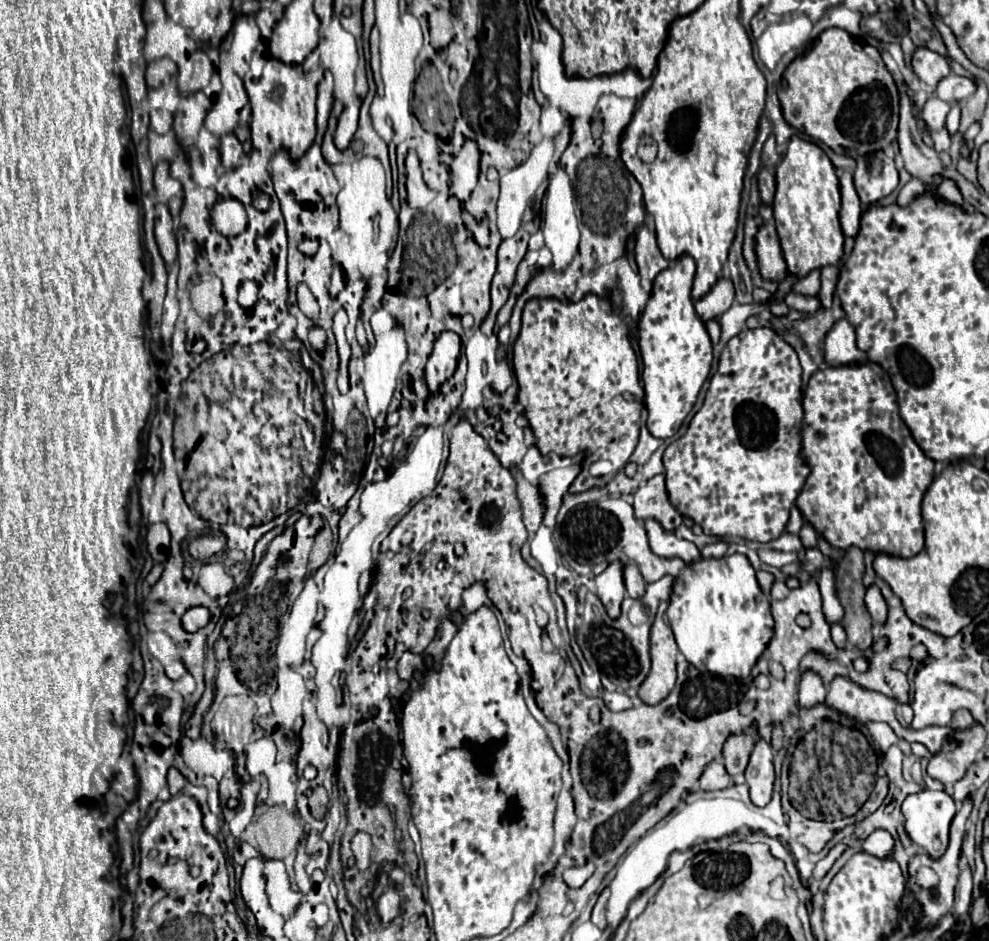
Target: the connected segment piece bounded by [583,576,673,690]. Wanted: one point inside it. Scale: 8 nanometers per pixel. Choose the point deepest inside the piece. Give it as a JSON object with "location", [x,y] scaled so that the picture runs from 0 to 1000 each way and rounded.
{"location":[628,691]}

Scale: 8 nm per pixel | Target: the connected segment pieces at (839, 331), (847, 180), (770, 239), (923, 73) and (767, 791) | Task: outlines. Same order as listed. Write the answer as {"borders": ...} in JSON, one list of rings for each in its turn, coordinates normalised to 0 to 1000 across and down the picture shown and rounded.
{"borders":[[[[848,340],[834,359],[834,383],[838,389],[873,387],[877,376],[865,366],[865,351],[856,340]]],[[[858,183],[850,185],[848,189],[850,196],[850,244],[856,253],[865,253],[869,249],[869,234],[871,234],[871,215],[865,204],[862,187]]],[[[774,238],[765,247],[765,278],[769,285],[769,293],[776,298],[790,298],[796,291],[782,238]]],[[[927,51],[923,57],[923,77],[943,96],[953,81],[962,79],[962,70],[956,60],[941,55],[939,51]]],[[[767,786],[763,791],[757,814],[753,818],[753,827],[759,842],[759,852],[763,857],[776,857],[782,844],[784,816],[782,816],[782,797],[774,786]]]]}

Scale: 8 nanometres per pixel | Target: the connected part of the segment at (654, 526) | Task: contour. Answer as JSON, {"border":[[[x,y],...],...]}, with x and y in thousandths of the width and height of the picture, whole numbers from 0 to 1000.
{"border":[[[652,553],[652,563],[656,570],[656,580],[664,591],[670,591],[670,593],[687,591],[695,599],[709,593],[705,580],[701,576],[685,572],[683,565],[678,565],[678,563],[670,563],[670,559],[664,553]]]}

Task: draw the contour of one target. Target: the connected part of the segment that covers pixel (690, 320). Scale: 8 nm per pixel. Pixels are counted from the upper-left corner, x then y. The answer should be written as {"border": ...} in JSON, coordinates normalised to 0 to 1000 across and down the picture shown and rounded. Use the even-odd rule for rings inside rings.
{"border":[[[689,272],[674,287],[662,295],[658,319],[652,332],[646,338],[646,372],[650,383],[650,412],[652,412],[652,431],[656,438],[654,455],[662,465],[678,465],[691,453],[695,440],[705,427],[705,419],[719,395],[721,385],[721,366],[715,355],[711,340],[705,338],[703,325],[699,319],[699,304],[703,295],[703,278],[699,272]]]}

